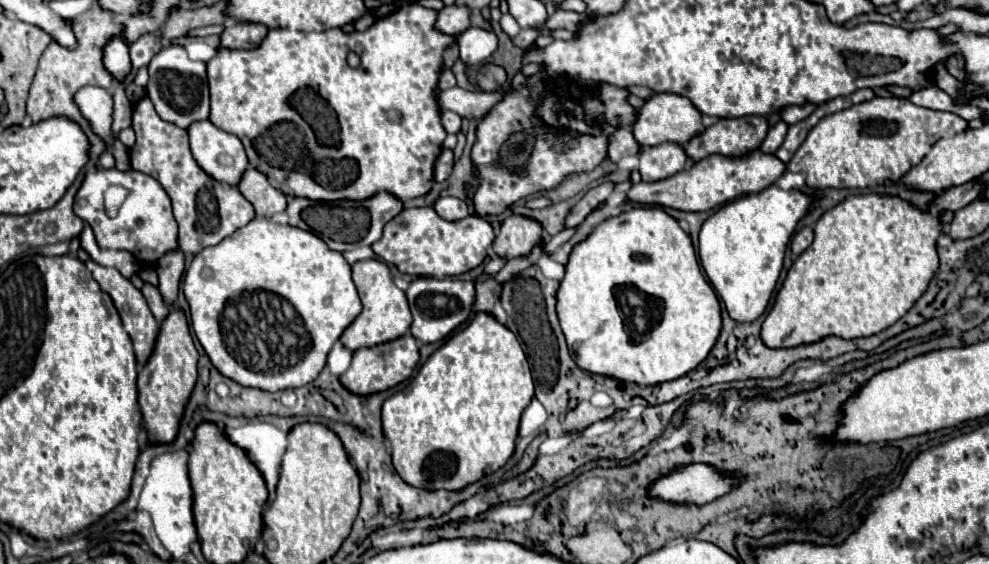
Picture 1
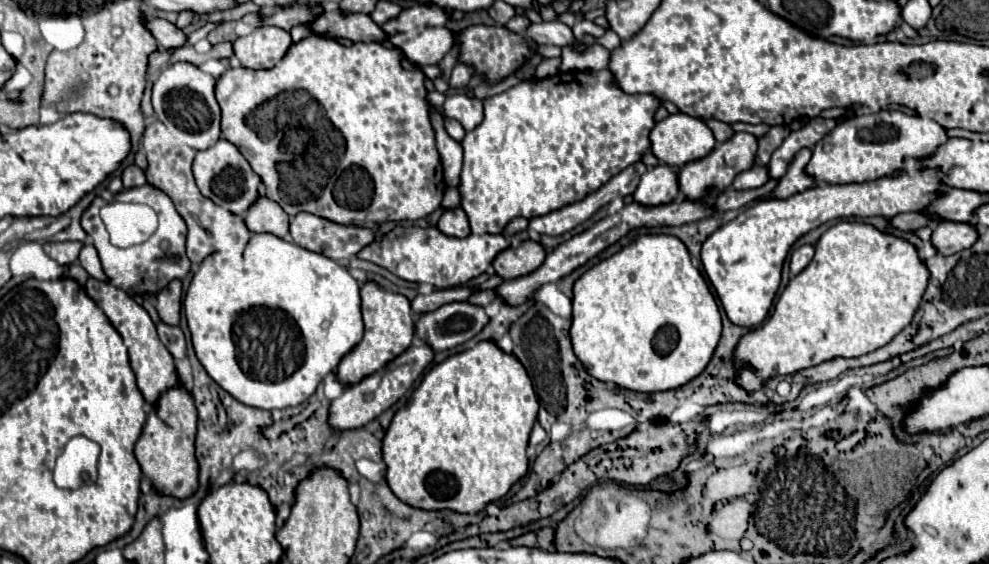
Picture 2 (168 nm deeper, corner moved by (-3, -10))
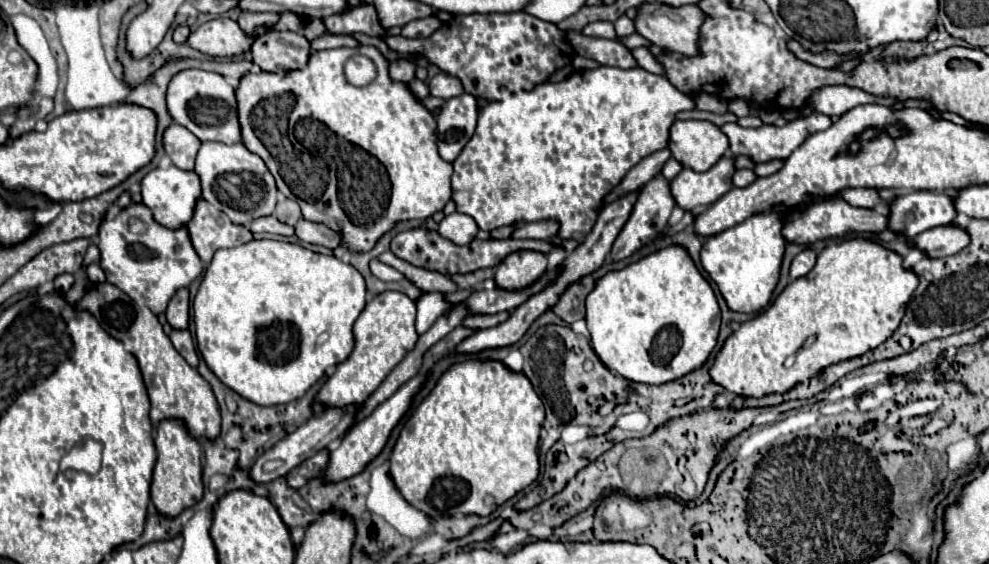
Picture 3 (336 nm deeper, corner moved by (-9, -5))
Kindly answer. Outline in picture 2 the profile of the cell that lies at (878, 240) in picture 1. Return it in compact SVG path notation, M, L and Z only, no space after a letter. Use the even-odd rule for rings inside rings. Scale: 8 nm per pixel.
M837 222L819 238L813 260L801 274L791 278L779 296L773 314L763 322L763 326L757 326L741 336L733 352L733 364L737 368L733 378L735 384L747 392L755 392L775 376L793 376L799 370L817 366L837 356L857 358L885 346L907 324L911 324L927 282L929 272L917 256L917 250L907 240L883 234L869 224Z

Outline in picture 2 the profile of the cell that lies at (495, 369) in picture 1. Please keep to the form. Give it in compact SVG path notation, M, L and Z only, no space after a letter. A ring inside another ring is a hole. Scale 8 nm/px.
M479 342L477 346L473 346L467 352L449 356L447 360L443 360L441 364L435 364L423 378L423 382L419 384L419 388L411 394L409 402L399 408L391 420L391 426L383 438L383 460L387 464L387 484L393 490L393 494L403 500L409 506L415 508L423 508L423 510L453 510L459 514L477 514L479 510L483 510L489 502L495 502L499 498L503 498L509 488L521 480L527 470L529 470L529 460L525 456L527 450L527 442L529 442L529 434L533 430L533 424L537 420L537 410L539 410L539 402L533 390L533 384L525 372L525 368L519 364L519 360L513 354L505 354L503 350L499 350L499 346L495 342Z

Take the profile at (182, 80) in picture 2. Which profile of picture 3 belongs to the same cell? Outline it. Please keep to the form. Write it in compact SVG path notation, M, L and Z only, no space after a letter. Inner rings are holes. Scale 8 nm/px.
M185 69L173 75L167 89L167 109L173 121L187 127L199 141L219 141L227 145L241 141L235 89L219 73L203 69Z

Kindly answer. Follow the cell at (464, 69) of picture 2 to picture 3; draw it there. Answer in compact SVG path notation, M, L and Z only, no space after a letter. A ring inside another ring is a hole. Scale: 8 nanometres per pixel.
M439 73L433 79L429 79L429 87L431 87L431 95L443 97L443 99L451 99L451 97L457 97L463 93L461 81L447 73Z

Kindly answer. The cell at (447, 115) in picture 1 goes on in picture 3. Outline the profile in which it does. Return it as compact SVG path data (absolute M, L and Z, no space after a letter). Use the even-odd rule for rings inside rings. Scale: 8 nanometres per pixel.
M471 93L449 99L437 115L439 155L453 163L465 143L471 139L477 123L477 99Z

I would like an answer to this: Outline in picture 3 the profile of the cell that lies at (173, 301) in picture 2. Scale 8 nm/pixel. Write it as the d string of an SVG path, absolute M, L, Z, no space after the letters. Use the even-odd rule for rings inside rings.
M179 289L167 305L167 321L173 329L187 329L189 325L189 291Z

